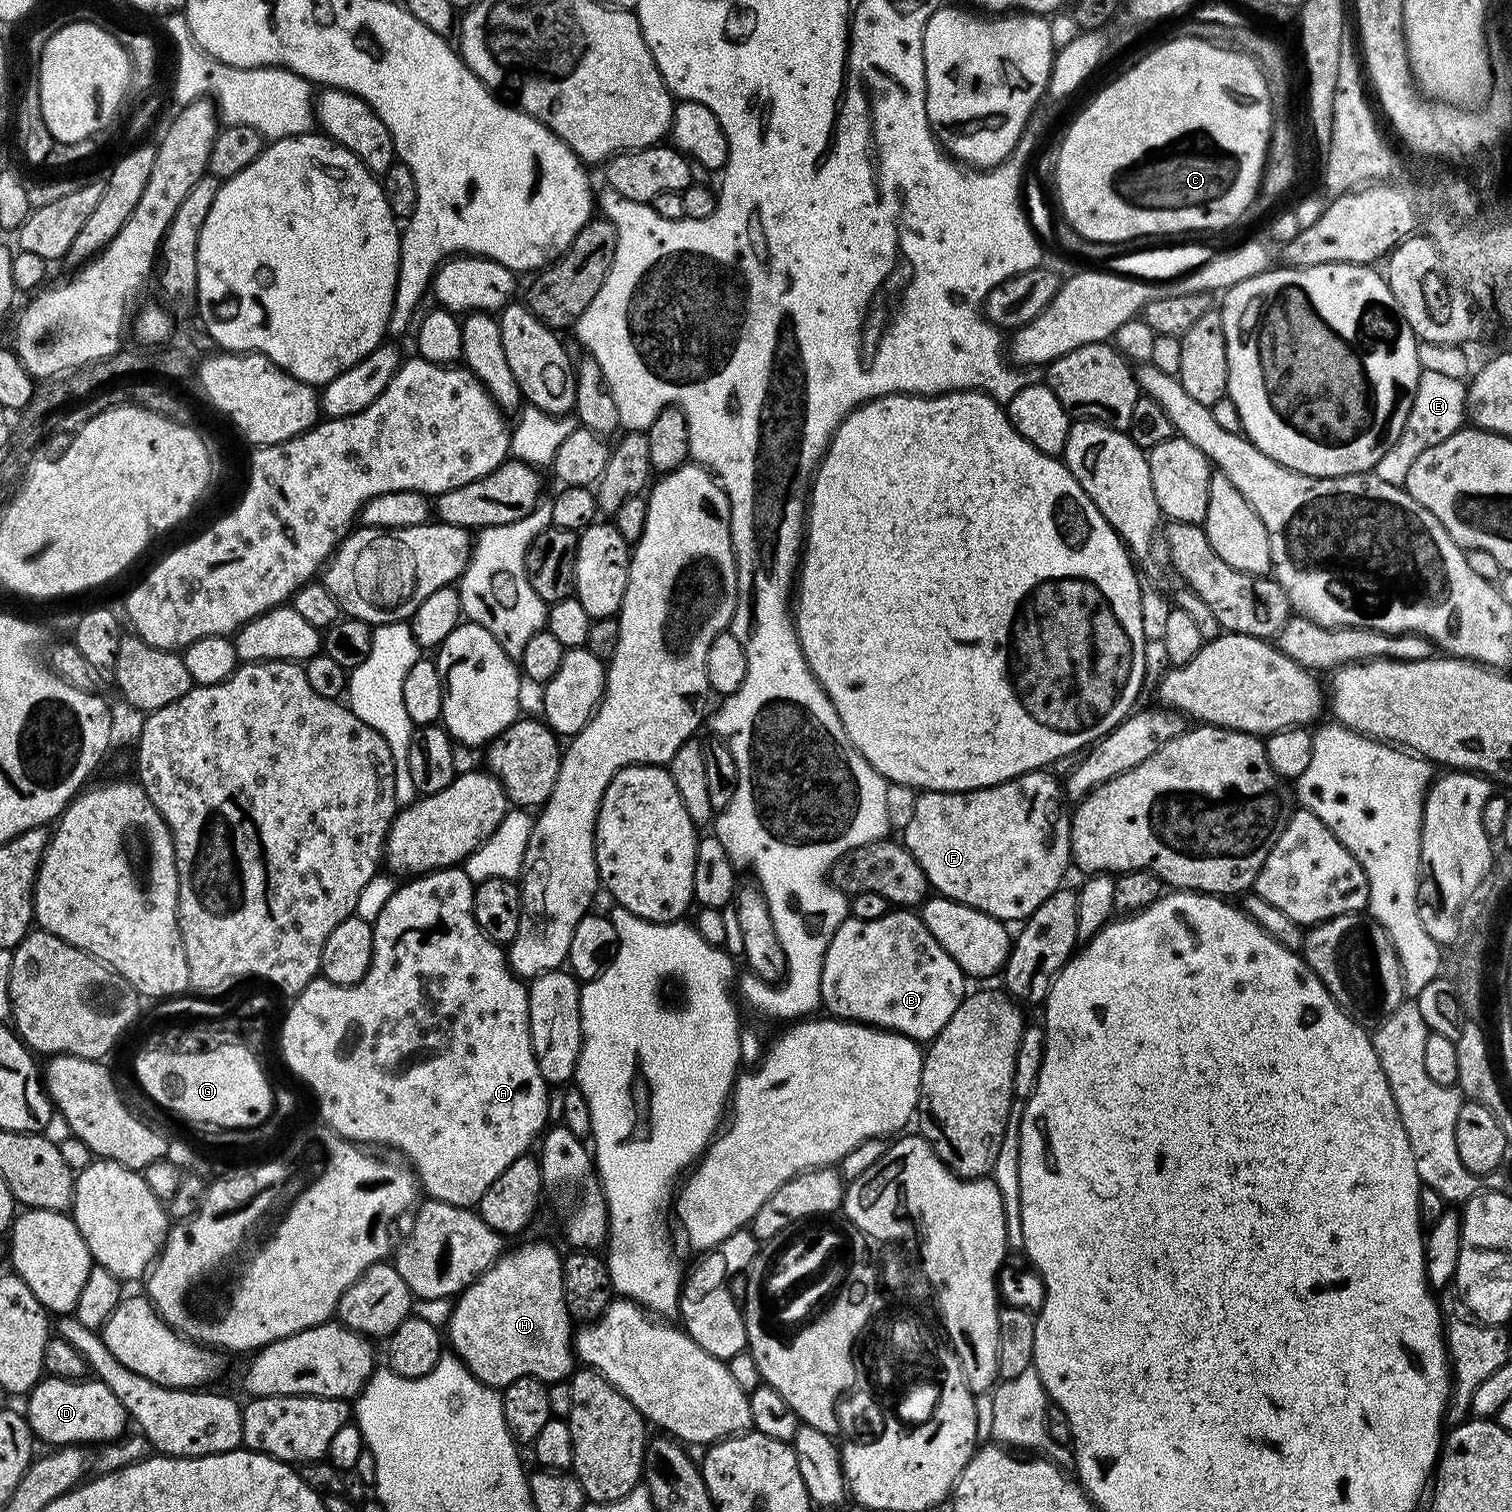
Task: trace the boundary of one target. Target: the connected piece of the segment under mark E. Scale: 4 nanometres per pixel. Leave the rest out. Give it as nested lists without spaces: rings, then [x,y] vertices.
[[[1421,369],[1415,393],[1412,396],[1410,414],[1406,418],[1406,426],[1394,444],[1379,459],[1374,474],[1391,485],[1402,486],[1409,473],[1410,466],[1419,454],[1424,453],[1431,446],[1444,442],[1463,427],[1467,413],[1467,385],[1458,379],[1450,378],[1439,372]]]

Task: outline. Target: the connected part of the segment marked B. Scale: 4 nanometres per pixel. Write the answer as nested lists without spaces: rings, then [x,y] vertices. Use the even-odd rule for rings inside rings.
[[[890,910],[882,918],[873,920],[846,919],[840,923],[834,938],[829,942],[824,955],[824,965],[820,975],[820,999],[823,1007],[829,1008],[838,1020],[870,1024],[909,1036],[917,1042],[931,1042],[950,1022],[954,1010],[963,1002],[966,989],[964,972],[942,950],[942,946],[930,934],[924,921],[912,910]]]

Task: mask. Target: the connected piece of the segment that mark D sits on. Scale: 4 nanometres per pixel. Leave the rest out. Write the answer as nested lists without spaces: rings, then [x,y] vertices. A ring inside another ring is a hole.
[[[45,1375],[27,1393],[26,1419],[33,1437],[44,1446],[93,1446],[116,1440],[127,1428],[130,1417],[126,1406],[102,1381],[95,1378],[64,1379]]]

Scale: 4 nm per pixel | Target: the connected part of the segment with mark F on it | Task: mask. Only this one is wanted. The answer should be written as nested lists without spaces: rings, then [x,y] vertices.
[[[1037,770],[1035,772],[1023,772],[1020,776],[1014,777],[1013,780],[1004,780],[1000,784],[995,784],[994,786],[990,786],[989,788],[975,788],[972,792],[930,792],[925,791],[923,794],[917,795],[920,796],[916,800],[916,805],[912,808],[912,817],[908,820],[908,825],[904,828],[904,837],[902,837],[902,843],[905,848],[908,849],[908,852],[916,859],[918,862],[918,866],[921,870],[924,871],[924,876],[928,880],[929,885],[939,895],[946,897],[948,900],[957,900],[960,904],[965,904],[966,906],[970,906],[971,908],[976,908],[980,912],[985,912],[986,914],[990,914],[996,920],[1003,920],[1005,922],[1011,922],[1011,920],[1017,920],[1017,922],[1023,922],[1028,919],[1029,916],[1034,914],[1034,910],[1038,910],[1038,906],[1042,906],[1042,902],[1046,902],[1046,898],[1050,898],[1054,895],[1054,893],[1061,891],[1062,885],[1060,884],[1064,880],[1064,875],[1068,872],[1068,864],[1070,868],[1070,861],[1072,860],[1072,821],[1070,819],[1069,809],[1064,809],[1065,801],[1062,799],[1062,784],[1058,779],[1055,780],[1054,777],[1051,776],[1051,771],[1048,770]]]

